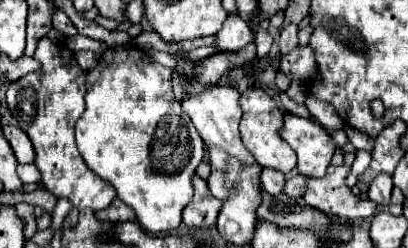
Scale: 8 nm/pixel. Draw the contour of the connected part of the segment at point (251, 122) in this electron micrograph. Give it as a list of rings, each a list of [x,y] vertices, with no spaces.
[[[254,87],[254,89],[248,89],[248,91],[242,93],[240,107],[242,107],[240,135],[242,135],[242,141],[244,141],[246,149],[254,155],[254,159],[262,167],[272,167],[272,169],[282,171],[282,173],[292,171],[296,167],[296,153],[278,135],[278,131],[282,127],[282,117],[284,117],[278,103],[266,91]]]

